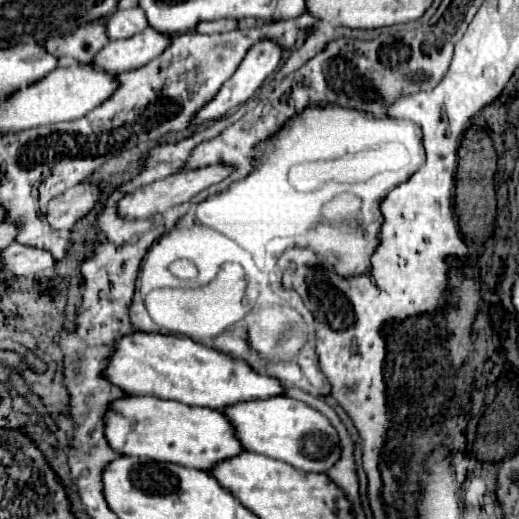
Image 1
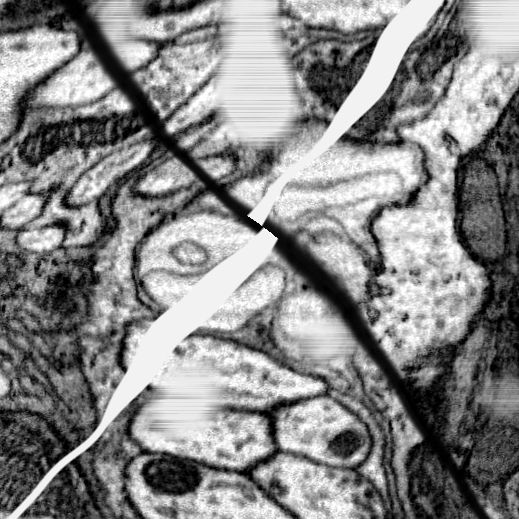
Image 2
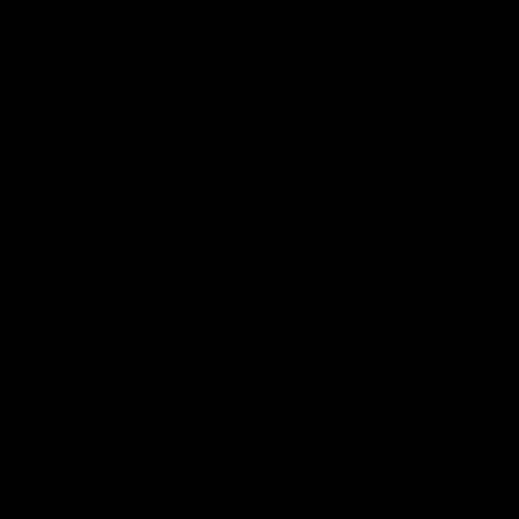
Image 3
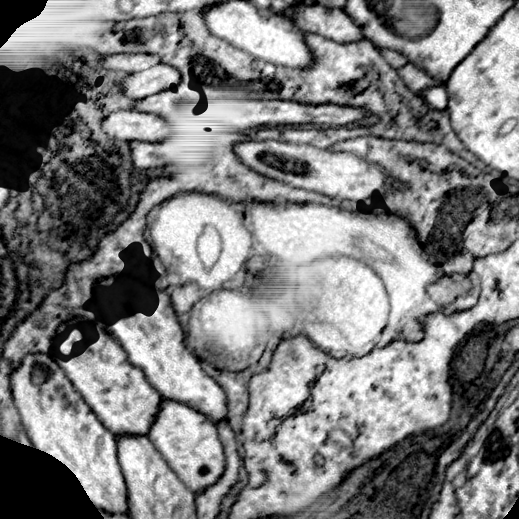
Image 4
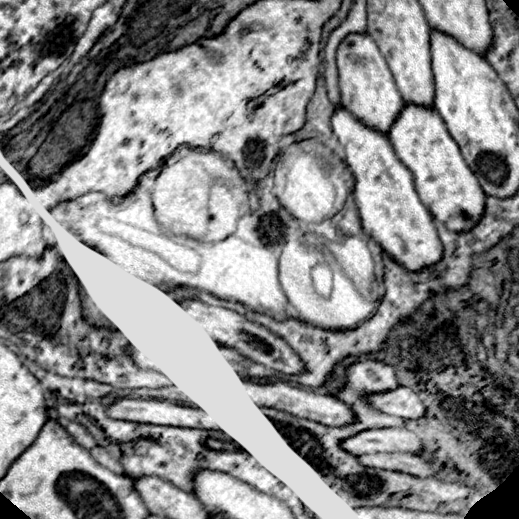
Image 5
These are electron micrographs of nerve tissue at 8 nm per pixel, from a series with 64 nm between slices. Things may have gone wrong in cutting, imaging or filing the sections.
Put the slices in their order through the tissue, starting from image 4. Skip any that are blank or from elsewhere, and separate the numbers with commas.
4, 5, 2, 1

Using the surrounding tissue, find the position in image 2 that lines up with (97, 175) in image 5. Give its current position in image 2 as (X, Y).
(432, 221)

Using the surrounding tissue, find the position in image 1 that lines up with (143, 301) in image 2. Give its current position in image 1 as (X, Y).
(146, 319)

